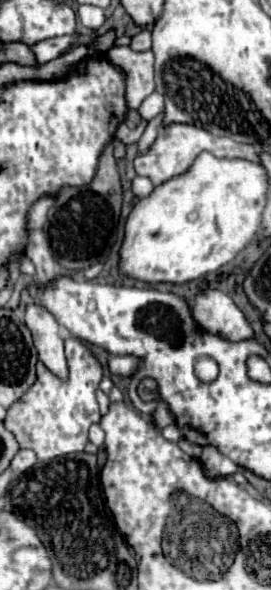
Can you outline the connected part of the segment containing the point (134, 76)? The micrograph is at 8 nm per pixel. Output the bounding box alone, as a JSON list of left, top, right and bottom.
[106,47,154,109]

